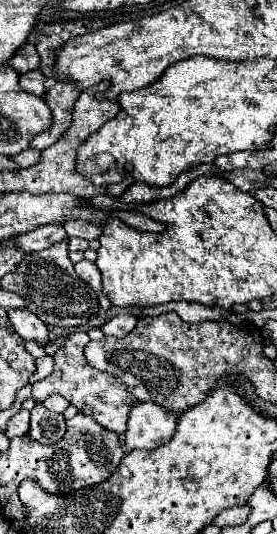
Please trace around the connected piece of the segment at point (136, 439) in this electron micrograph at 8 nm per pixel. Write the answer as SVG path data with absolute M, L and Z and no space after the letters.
M153 401L137 403L129 411L125 447L127 451L157 449L167 441L171 441L175 425L177 425L177 413L171 413L161 405L153 405Z

